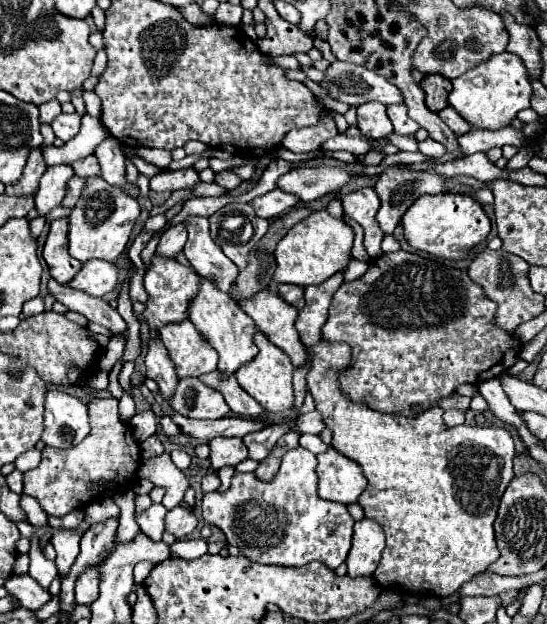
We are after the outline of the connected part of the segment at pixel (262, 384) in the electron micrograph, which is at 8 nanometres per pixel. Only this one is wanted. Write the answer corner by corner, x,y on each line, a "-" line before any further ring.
256,333
254,335
254,343
260,349
260,353
254,357
254,361
250,361
250,365
244,365
242,369
238,369
238,383
240,387
250,393
266,411
270,413
282,413
294,407
294,387
292,387
292,363
290,357
286,357
286,353
282,353
282,349
278,349
274,343
268,341
268,337
264,337
264,333

